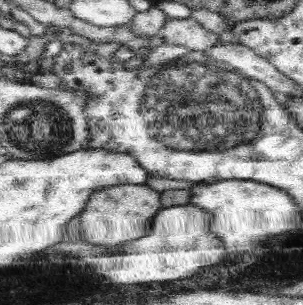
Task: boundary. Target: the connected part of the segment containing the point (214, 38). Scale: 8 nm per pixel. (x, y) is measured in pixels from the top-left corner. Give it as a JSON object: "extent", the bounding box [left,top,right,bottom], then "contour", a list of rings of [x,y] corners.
{"extent":[146,16,218,52],"contour":[[[190,16],[184,19],[168,18],[158,33],[147,41],[146,46],[151,49],[166,43],[180,45],[190,52],[200,52],[218,43],[218,36],[216,33],[206,31]]]}

